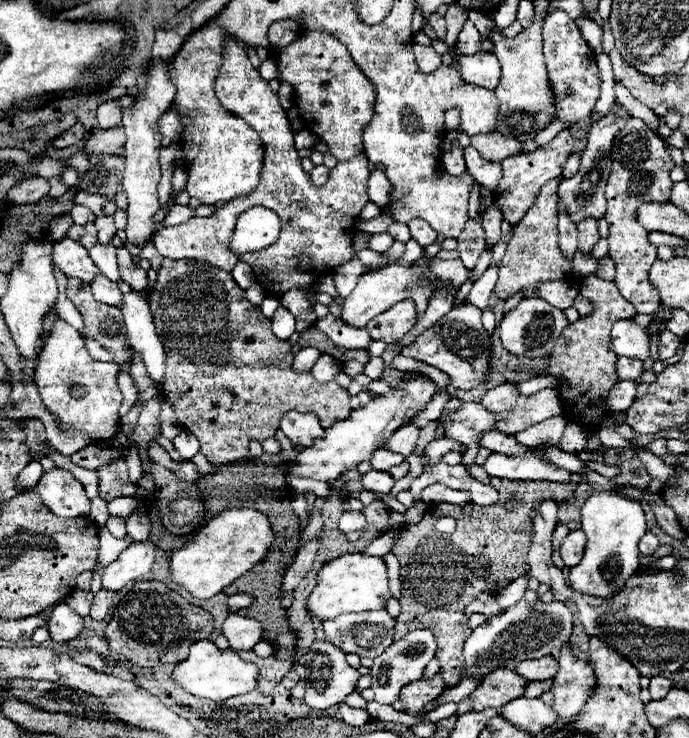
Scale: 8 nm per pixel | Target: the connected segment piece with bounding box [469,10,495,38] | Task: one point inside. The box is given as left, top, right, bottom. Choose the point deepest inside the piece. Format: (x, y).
(484, 23)

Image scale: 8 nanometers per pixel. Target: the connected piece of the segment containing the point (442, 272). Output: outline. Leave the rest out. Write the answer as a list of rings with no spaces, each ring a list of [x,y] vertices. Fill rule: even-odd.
[[[431,258],[431,262],[427,262],[427,264],[429,264],[431,272],[435,272],[435,276],[439,276],[445,284],[461,286],[469,276],[469,270],[463,266],[461,258],[455,258],[455,260]]]

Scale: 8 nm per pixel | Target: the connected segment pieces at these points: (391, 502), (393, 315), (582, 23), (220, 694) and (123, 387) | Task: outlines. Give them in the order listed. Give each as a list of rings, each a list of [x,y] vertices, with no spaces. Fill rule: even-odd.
[[[375,492],[375,497],[377,500],[383,501],[387,507],[391,508],[394,511],[397,511],[401,514],[404,514],[406,512],[406,507],[401,504],[396,497],[390,495],[390,494],[381,494]]]
[[[401,300],[399,304],[391,306],[387,312],[375,316],[365,328],[371,340],[383,340],[385,344],[399,342],[415,324],[415,302]]]
[[[577,18],[577,26],[579,26],[579,30],[581,30],[581,36],[585,38],[585,42],[589,44],[589,48],[595,52],[595,54],[599,54],[599,52],[603,52],[603,48],[601,48],[601,36],[603,36],[603,30],[601,30],[601,26],[595,22],[595,20],[587,20],[587,18]]]
[[[199,640],[199,642],[191,644],[191,654],[173,668],[171,680],[175,684],[179,684],[181,688],[185,688],[187,692],[191,692],[193,696],[219,702],[219,700],[227,700],[231,696],[251,692],[255,688],[257,674],[259,672],[257,672],[255,664],[241,660],[229,648],[219,650],[211,640]]]
[[[121,371],[118,377],[118,385],[123,394],[123,402],[119,409],[119,415],[124,416],[137,402],[137,388],[133,376],[129,371]]]

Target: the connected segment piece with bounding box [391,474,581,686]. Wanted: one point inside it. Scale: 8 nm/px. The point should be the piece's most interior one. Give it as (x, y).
(441, 573)

